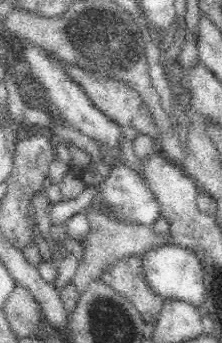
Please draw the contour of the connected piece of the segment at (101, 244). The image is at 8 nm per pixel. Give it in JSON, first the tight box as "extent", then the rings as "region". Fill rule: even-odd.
{"extent":[72,204,171,293],"region":[[[95,204],[87,207],[83,213],[87,215],[89,234],[83,243],[83,257],[78,262],[77,271],[72,279],[79,293],[85,291],[85,288],[92,281],[101,280],[102,273],[113,267],[121,259],[143,256],[153,247],[163,243],[171,243],[169,242],[170,236],[162,238],[155,233],[152,226],[118,223],[115,219],[103,214],[103,211]]]}

